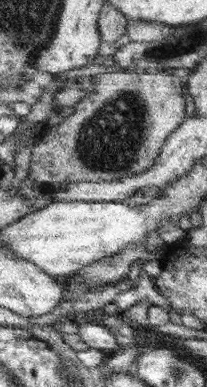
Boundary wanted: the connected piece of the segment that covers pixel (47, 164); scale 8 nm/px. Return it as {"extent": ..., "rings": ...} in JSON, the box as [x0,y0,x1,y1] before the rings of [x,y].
{"extent":[28,69,188,188],"rings":[[[109,69],[94,77],[98,89],[75,105],[75,110],[59,124],[47,127],[38,143],[31,147],[28,177],[43,188],[61,187],[65,183],[116,181],[145,172],[155,164],[168,137],[188,117],[184,99],[187,87],[180,77],[166,70]]]}

